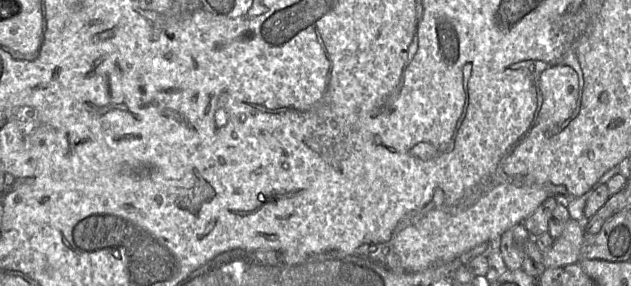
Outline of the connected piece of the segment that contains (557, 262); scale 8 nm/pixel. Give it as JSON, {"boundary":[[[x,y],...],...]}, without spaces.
{"boundary":[[[570,219],[562,234],[554,240],[551,249],[543,254],[545,268],[558,268],[579,263],[584,236],[584,222]]]}

